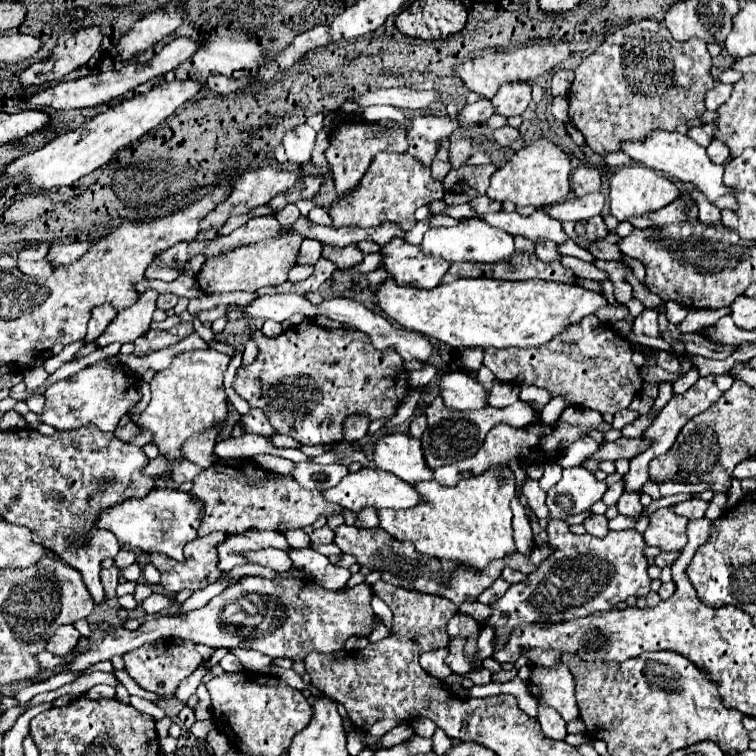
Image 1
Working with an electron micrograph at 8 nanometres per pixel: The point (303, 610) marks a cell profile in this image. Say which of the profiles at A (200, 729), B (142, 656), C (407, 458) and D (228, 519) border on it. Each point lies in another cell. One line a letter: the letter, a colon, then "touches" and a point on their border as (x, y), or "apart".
A: apart
B: touches (142, 645)
C: apart
D: apart

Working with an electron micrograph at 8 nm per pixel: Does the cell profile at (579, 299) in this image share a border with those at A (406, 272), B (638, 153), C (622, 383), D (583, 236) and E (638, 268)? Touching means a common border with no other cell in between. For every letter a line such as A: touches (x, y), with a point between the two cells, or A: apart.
A: touches (412, 285)
B: apart
C: touches (539, 345)
D: apart
E: apart

